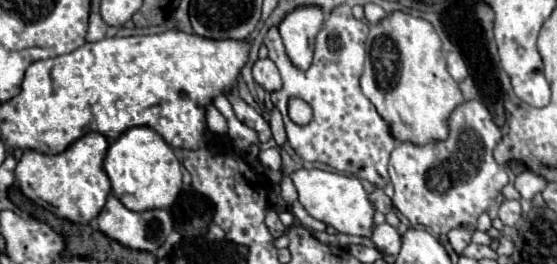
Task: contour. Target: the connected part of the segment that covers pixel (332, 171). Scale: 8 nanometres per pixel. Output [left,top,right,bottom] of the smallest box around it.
[292,162,374,236]

